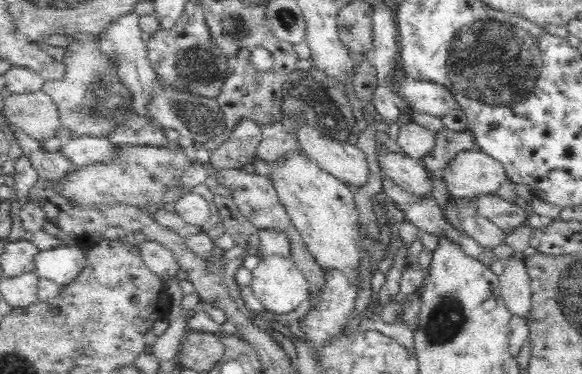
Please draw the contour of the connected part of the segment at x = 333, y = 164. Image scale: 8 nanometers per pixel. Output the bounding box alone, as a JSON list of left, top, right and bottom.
[297,127,370,188]

